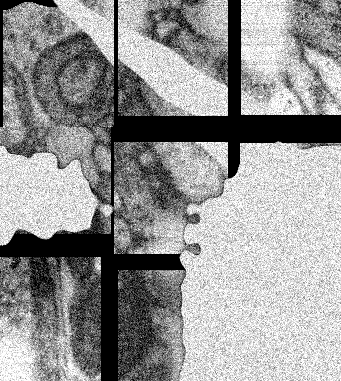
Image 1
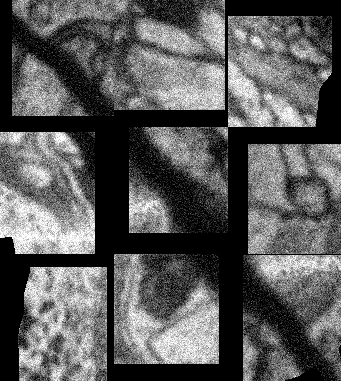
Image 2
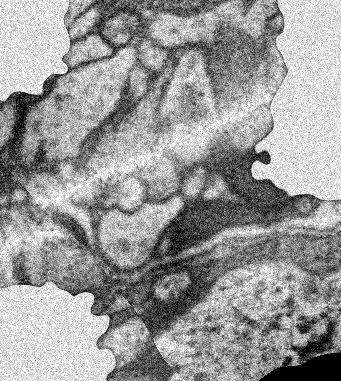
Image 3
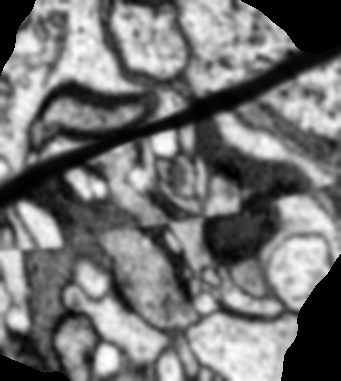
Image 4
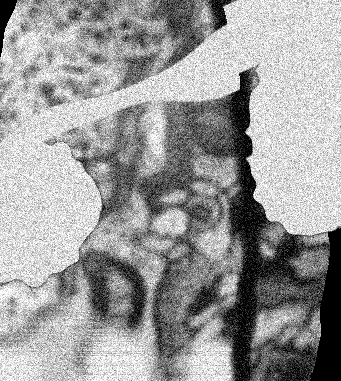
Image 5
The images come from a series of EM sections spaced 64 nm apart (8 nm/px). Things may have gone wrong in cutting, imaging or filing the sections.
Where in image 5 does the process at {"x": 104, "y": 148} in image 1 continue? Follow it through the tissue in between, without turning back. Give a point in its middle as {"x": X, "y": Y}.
{"x": 175, "y": 221}

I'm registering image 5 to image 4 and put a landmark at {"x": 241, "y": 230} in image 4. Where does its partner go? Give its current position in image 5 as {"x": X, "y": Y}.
{"x": 206, "y": 117}

